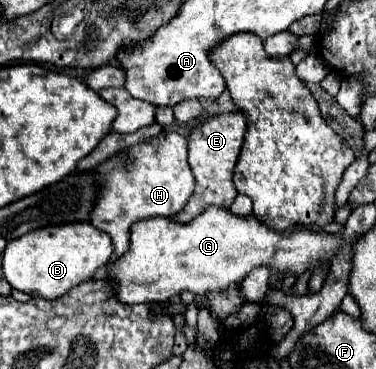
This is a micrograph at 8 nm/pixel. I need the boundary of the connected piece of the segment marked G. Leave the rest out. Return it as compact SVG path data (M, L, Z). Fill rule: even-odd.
M210 206L196 220L178 224L172 218L154 216L152 220L140 220L130 228L130 248L124 256L108 262L108 282L114 286L114 294L124 304L152 304L166 302L178 296L182 290L190 290L196 296L208 292L222 292L230 284L240 282L246 274L266 264L280 276L314 270L324 258L332 260L340 250L342 234L310 232L302 226L294 226L286 236L262 224L256 216L240 218L226 208Z

